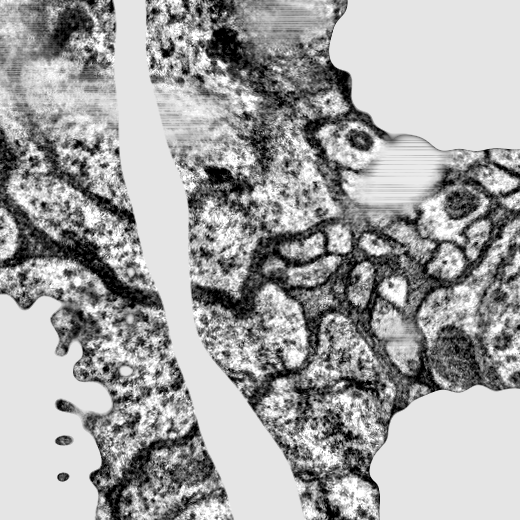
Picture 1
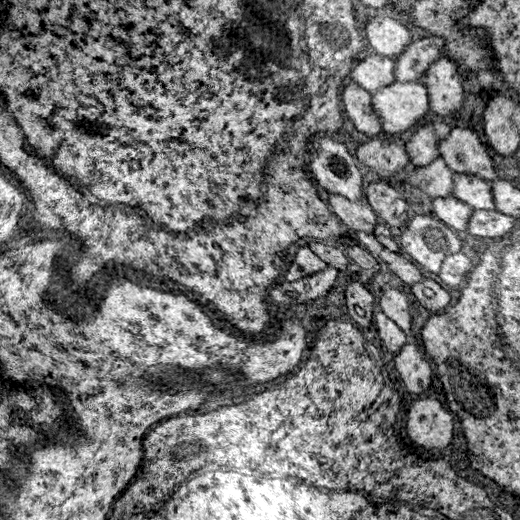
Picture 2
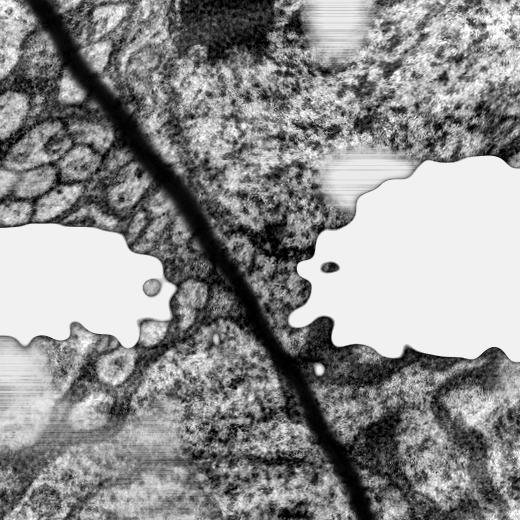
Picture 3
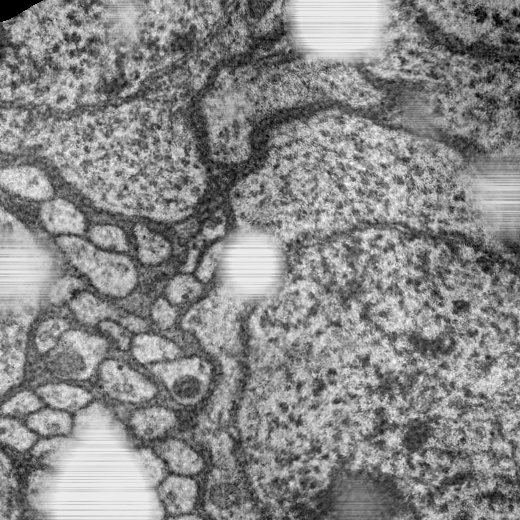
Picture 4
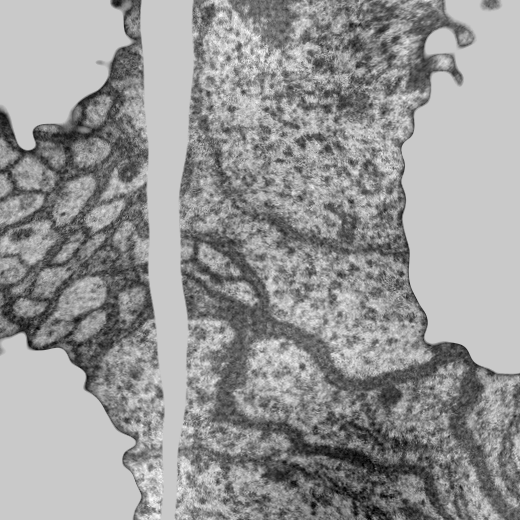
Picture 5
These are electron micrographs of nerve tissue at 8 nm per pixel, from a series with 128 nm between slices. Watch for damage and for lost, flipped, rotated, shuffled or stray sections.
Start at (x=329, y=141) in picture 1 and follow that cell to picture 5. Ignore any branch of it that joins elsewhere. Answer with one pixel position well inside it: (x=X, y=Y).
(x=130, y=175)

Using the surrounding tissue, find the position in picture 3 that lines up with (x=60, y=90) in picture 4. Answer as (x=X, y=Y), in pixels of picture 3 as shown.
(x=141, y=490)

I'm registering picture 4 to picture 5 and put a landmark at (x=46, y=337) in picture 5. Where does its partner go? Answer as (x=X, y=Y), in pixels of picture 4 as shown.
(x=59, y=250)

